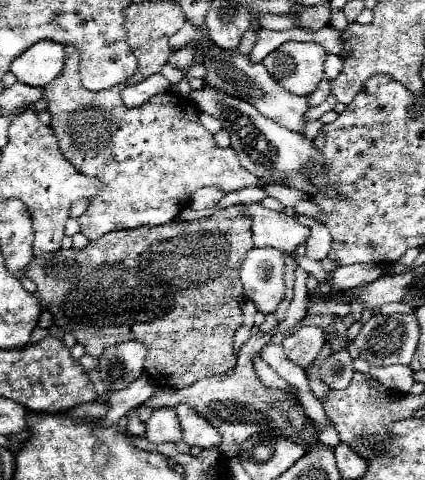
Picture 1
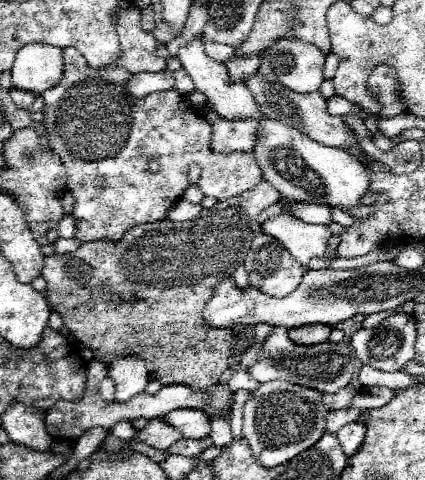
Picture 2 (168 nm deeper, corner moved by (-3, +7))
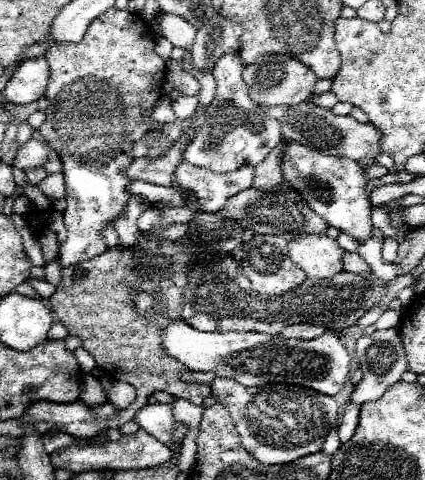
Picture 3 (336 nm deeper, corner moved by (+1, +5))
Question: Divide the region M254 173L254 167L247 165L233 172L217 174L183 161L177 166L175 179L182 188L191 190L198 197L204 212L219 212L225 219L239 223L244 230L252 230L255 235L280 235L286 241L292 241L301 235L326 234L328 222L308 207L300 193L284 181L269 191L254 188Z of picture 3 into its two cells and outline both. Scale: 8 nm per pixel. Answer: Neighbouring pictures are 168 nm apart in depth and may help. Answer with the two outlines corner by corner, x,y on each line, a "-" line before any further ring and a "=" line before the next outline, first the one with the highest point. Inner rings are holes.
183,161
177,166
175,179
182,188
198,197
204,212
213,213
219,212
228,199
251,188
254,173
254,167
247,165
217,174
=
287,182
269,191
254,187
248,188
228,199
219,211
225,219
239,223
244,230
252,230
255,235
280,235
286,241
300,238
301,235
325,235
329,227
317,212
314,212
300,193
295,192

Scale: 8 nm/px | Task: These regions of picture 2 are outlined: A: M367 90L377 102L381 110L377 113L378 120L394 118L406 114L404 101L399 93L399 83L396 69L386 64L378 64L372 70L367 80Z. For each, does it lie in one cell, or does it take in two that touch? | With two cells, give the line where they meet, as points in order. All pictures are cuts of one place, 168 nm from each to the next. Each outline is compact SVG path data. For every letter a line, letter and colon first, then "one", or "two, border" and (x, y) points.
A: one

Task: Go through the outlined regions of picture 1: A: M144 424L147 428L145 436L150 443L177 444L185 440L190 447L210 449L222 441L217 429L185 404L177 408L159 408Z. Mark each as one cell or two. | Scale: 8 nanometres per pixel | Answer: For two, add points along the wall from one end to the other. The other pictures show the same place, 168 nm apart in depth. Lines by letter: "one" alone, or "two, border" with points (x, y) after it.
A: two, border (175, 408), (178, 424), (182, 439)

